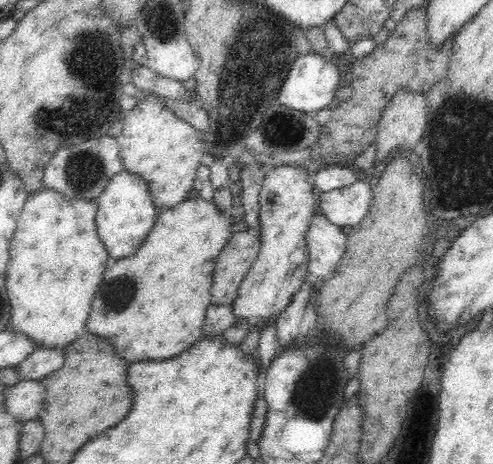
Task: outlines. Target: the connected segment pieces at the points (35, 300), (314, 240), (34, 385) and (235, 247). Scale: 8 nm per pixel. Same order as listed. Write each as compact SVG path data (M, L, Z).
M48 187L30 195L20 212L20 218L17 222L10 245L10 261L4 274L6 286L8 289L9 299L12 305L11 319L9 329L15 332L27 334L37 342L37 346L62 346L66 347L72 340L76 340L78 335L86 331L86 324L91 310L91 304L95 297L98 287L101 285L103 274L106 272L108 265L111 263L110 255L104 247L104 243L100 240L96 226L97 199L96 198L68 198Z
M316 215L308 227L308 272L319 279L329 279L348 250L347 234L340 227L324 215Z
M24 378L12 385L8 398L5 399L6 410L22 422L37 418L48 394L42 380L43 378Z
M250 229L237 231L216 258L211 288L212 303L233 304L238 287L260 254L260 239Z

